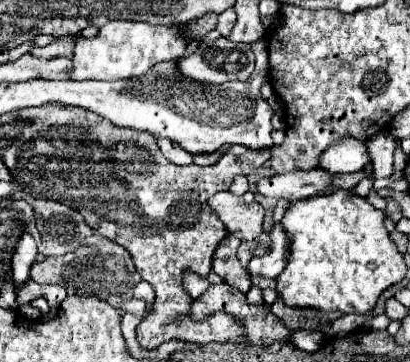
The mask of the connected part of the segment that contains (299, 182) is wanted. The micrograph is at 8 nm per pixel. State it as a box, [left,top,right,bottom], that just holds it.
[257,167,337,199]

